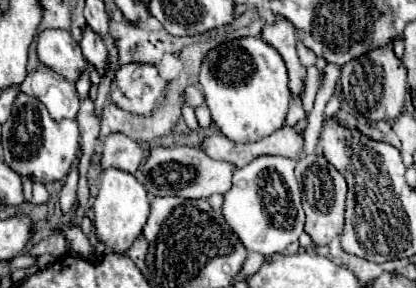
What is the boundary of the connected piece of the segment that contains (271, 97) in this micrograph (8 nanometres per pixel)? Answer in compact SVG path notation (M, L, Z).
M245 36L209 50L201 64L199 84L215 126L233 142L261 140L285 124L291 100L287 68L279 52L261 38Z

